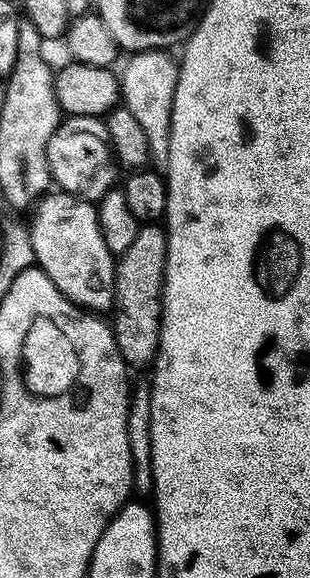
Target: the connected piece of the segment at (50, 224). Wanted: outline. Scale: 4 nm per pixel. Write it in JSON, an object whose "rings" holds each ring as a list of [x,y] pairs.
{"rings":[[[60,189],[41,196],[32,208],[33,224],[27,227],[30,243],[34,247],[36,266],[45,274],[75,306],[90,313],[108,312],[113,305],[113,282],[115,281],[115,256],[107,249],[107,241],[103,241],[99,211],[88,199],[77,195],[69,195]]]}

